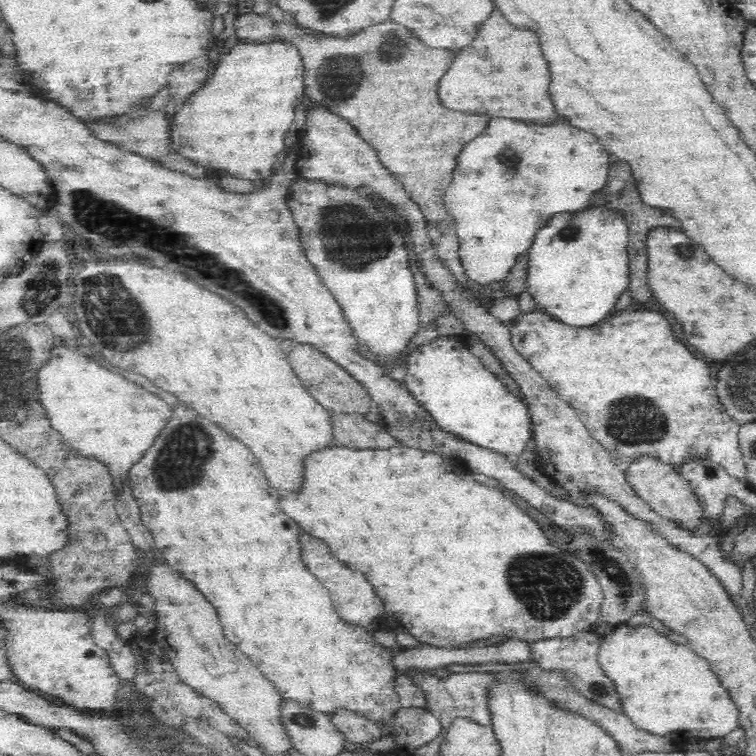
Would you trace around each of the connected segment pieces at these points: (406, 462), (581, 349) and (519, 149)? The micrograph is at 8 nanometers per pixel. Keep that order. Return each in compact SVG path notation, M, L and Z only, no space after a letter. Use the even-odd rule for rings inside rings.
M405 444L388 448L388 450L356 450L353 447L338 445L314 452L314 454L316 456L310 456L304 460L306 488L298 492L286 491L288 494L282 498L282 510L290 518L294 518L300 524L300 528L304 528L304 532L320 536L330 546L334 556L342 560L344 564L348 564L348 568L354 568L366 574L368 582L374 586L376 594L384 602L384 614L391 616L398 630L414 636L420 642L451 649L465 647L468 642L474 642L474 640L490 640L490 638L500 638L500 636L504 638L504 641L509 638L530 643L544 639L570 639L578 632L593 630L594 626L602 621L600 611L603 590L596 576L588 570L588 566L580 558L564 554L562 548L550 544L542 528L522 511L519 504L514 504L510 498L506 498L502 494L501 487L488 488L484 484L476 484L476 480L466 480L473 472L462 460L446 458L437 452L424 452L420 448L409 447ZM454 536L460 536L460 538L468 536L470 542L454 542Z
M626 308L626 310L618 310L616 314L618 318L612 320L612 324L600 324L600 340L598 340L598 328L580 328L571 327L558 320L549 319L548 314L540 310L532 310L531 312L522 312L513 321L510 326L511 341L513 342L516 352L519 352L535 369L542 375L542 378L550 384L550 388L562 399L567 402L579 416L579 419L585 424L587 431L593 439L596 439L608 452L618 452L620 456L626 456L631 462L638 460L640 456L650 455L656 457L660 462L668 465L679 466L683 462L689 461L694 456L704 456L712 461L721 464L732 478L743 480L746 477L746 465L742 460L742 453L739 447L738 429L741 424L726 414L716 392L714 392L714 380L710 380L710 368L704 360L694 358L672 334L668 320L656 312L656 310L634 310L634 308Z
M492 118L488 128L458 154L454 180L444 194L445 207L454 216L465 275L481 285L502 283L516 256L526 252L538 232L540 216L586 208L592 194L606 186L608 170L610 154L598 138L566 120L538 126Z

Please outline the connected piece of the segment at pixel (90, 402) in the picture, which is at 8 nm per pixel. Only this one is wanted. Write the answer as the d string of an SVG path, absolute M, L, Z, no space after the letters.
M66 342L51 348L51 357L48 364L38 372L38 382L42 388L42 404L46 404L46 410L50 412L50 420L54 428L76 448L82 455L94 456L110 466L110 474L114 479L115 494L119 493L123 482L124 474L144 456L144 452L154 444L162 428L172 418L172 408L158 398L156 394L144 390L142 386L130 382L122 374L110 372L96 360L88 358L80 350L70 348Z

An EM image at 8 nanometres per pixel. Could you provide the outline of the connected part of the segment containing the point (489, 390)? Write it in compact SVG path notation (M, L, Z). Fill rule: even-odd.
M438 335L428 344L417 346L410 354L406 355L405 386L411 398L424 408L431 420L445 434L454 436L466 443L489 449L502 454L504 457L517 457L524 452L531 435L528 408L519 401L517 396L510 394L504 385L484 365L467 351L467 347L454 339L454 336Z

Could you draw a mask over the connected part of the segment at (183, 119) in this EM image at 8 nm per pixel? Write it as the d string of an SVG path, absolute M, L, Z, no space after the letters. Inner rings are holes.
M240 40L240 42L229 50L228 54L222 54L220 56L220 61L211 71L212 76L208 78L208 82L206 82L200 90L192 92L192 94L188 96L188 100L184 102L184 106L182 106L182 108L178 110L178 114L176 114L176 122L173 122L174 132L172 132L173 151L182 154L182 156L188 158L188 160L192 160L194 166L198 166L198 168L206 168L206 170L224 170L224 172L232 176L232 178L250 180L252 183L255 181L267 182L275 173L275 170L272 172L272 168L277 168L278 162L281 160L281 158L278 158L278 154L280 154L281 157L287 149L284 142L286 142L286 132L288 132L290 124L294 122L294 106L296 106L298 92L305 90L303 81L303 60L297 46L289 42L258 43Z

